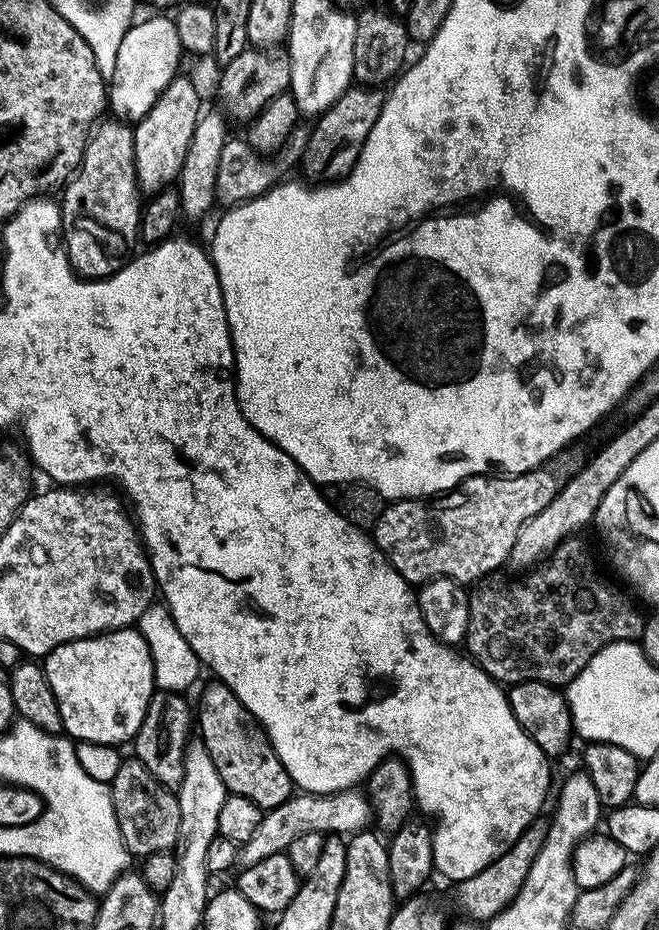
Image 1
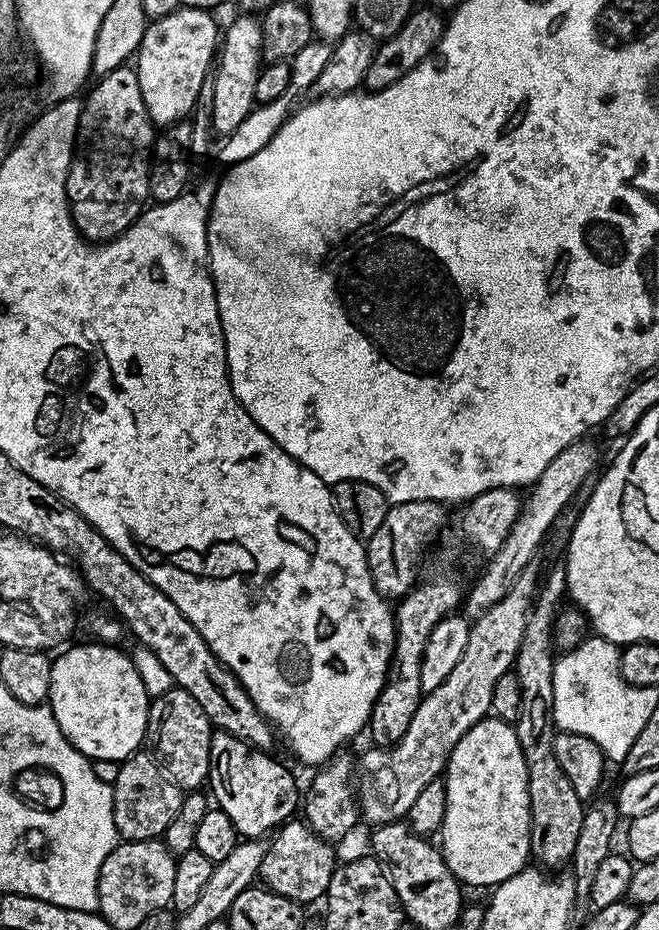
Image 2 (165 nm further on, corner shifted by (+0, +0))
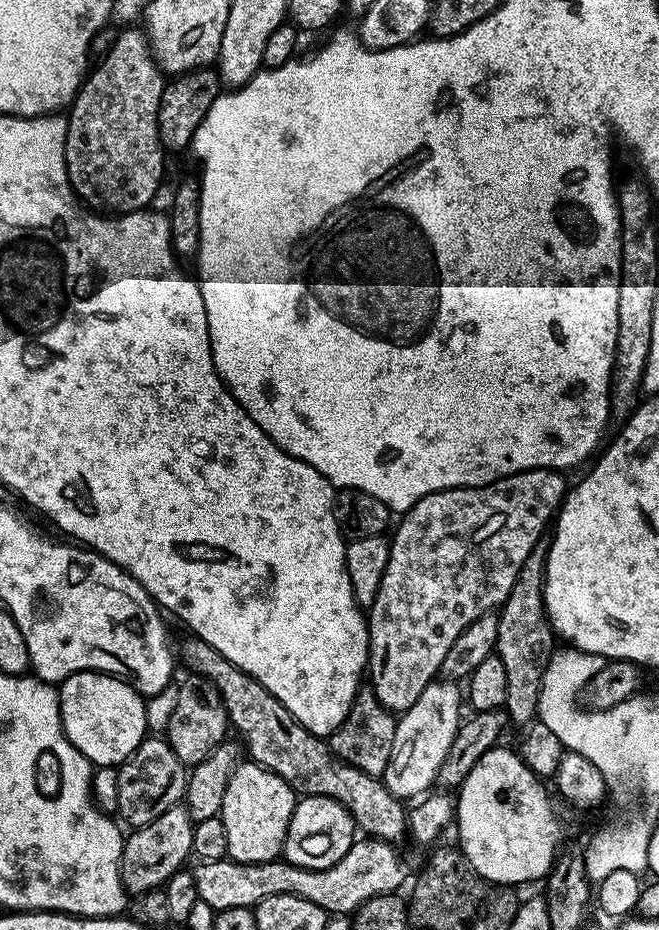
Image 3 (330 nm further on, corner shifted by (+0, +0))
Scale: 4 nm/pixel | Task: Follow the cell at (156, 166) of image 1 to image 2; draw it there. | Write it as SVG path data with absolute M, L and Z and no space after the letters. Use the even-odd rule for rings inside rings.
M178 7L166 18L158 18L149 23L144 37L136 50L134 67L138 78L138 90L142 90L142 102L146 102L148 116L153 125L169 124L175 126L185 118L191 117L198 98L198 90L202 90L202 82L209 79L214 57L218 52L218 28L213 13L207 8Z

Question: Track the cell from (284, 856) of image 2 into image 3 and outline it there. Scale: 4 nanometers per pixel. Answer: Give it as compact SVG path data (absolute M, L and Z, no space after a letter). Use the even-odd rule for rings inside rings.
M300 796L290 818L290 826L284 839L283 859L289 864L310 870L322 870L334 866L354 843L358 829L352 815L334 798L325 796Z

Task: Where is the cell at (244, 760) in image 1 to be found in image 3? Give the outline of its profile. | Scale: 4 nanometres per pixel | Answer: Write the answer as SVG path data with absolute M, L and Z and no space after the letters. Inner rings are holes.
M251 762L237 763L226 782L226 794L222 798L219 818L226 826L227 859L243 864L261 864L277 859L283 853L286 830L296 809L298 794L281 776L266 770L261 764Z

